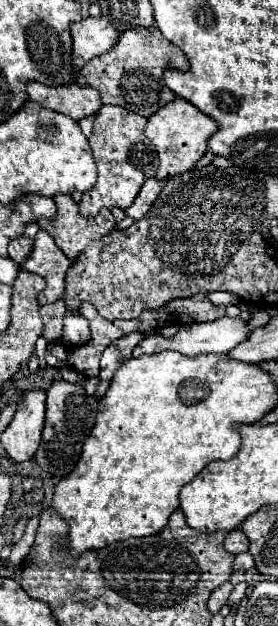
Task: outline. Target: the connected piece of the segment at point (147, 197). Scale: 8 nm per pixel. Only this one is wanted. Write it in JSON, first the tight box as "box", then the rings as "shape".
{"box":[125,177,167,221],"shape":[[[155,177],[147,179],[147,181],[143,183],[143,187],[141,187],[141,191],[139,191],[137,199],[133,201],[133,205],[131,205],[131,207],[127,207],[127,209],[125,209],[125,213],[127,213],[129,217],[133,217],[135,221],[137,221],[137,219],[141,219],[141,217],[151,209],[153,201],[157,199],[157,195],[159,195],[159,193],[161,193],[161,189],[165,187],[165,183],[167,183],[167,181],[159,181],[159,179],[155,179]]]}

